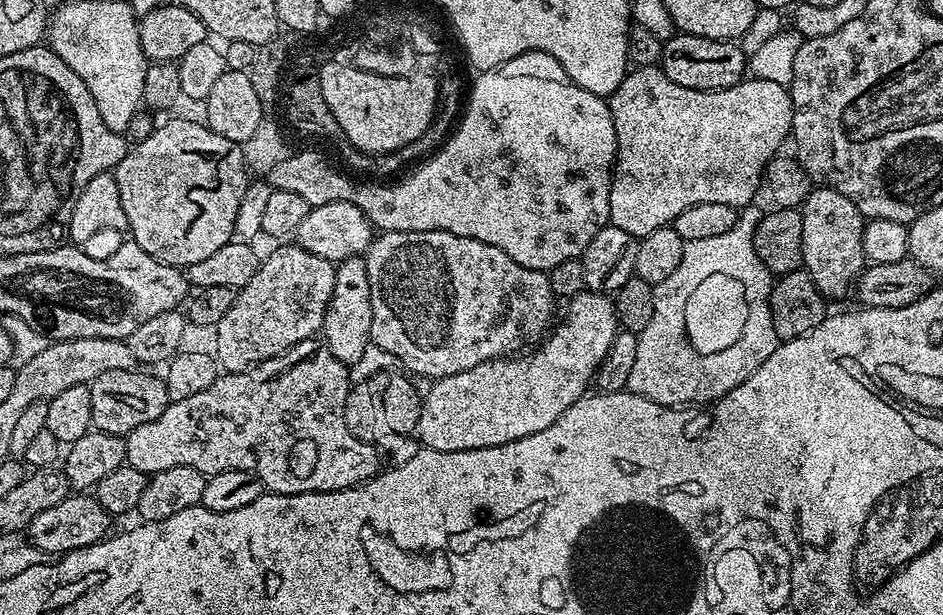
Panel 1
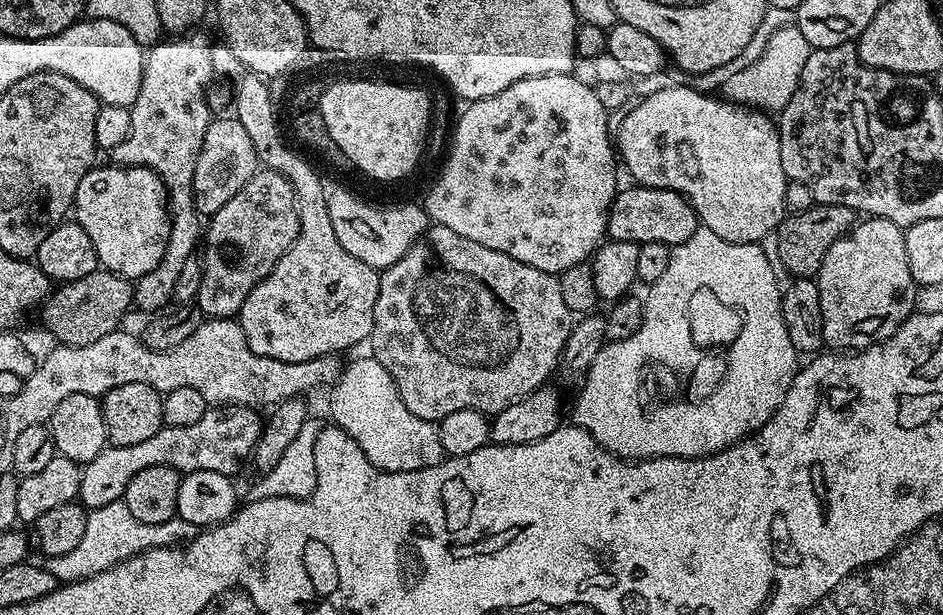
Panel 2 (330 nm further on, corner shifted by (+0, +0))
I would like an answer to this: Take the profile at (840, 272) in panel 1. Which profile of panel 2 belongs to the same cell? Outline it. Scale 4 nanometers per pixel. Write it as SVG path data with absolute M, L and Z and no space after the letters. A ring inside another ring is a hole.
M873 216L861 219L845 236L838 238L838 242L834 242L834 246L830 246L830 250L826 250L826 258L822 258L822 266L816 271L814 279L818 286L818 302L822 302L822 334L824 335L825 345L829 349L859 350L869 348L870 345L893 336L902 326L902 322L906 322L906 318L917 311L916 291L918 291L918 285L910 274L910 258L906 258L906 238L904 234L905 229L900 228L894 222L883 220L880 216Z

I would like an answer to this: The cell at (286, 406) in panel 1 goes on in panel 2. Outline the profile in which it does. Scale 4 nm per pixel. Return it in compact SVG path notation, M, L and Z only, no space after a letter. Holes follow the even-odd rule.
M221 404L209 407L202 419L194 426L160 428L154 438L145 438L135 446L109 446L101 450L98 458L80 469L79 503L85 508L110 506L110 502L124 499L126 486L138 470L146 466L170 466L181 474L198 470L214 470L223 476L235 477L236 471L251 457L254 446L260 438L262 420L257 409L246 408L243 404Z

